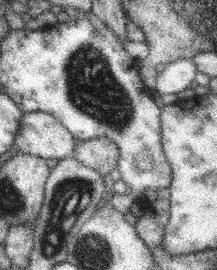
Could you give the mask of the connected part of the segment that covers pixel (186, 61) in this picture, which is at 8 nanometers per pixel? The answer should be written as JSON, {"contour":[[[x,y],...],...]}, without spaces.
{"contour":[[[182,57],[158,73],[155,90],[160,95],[178,94],[193,84],[197,72],[194,59]]]}

